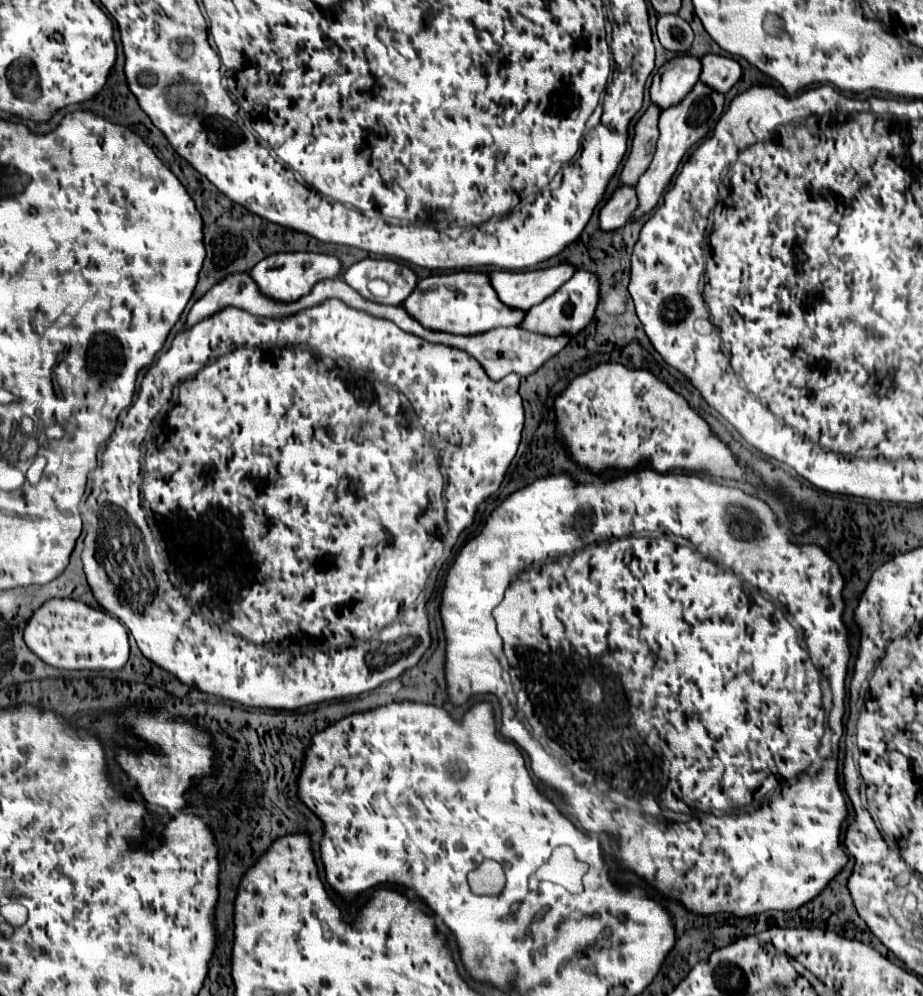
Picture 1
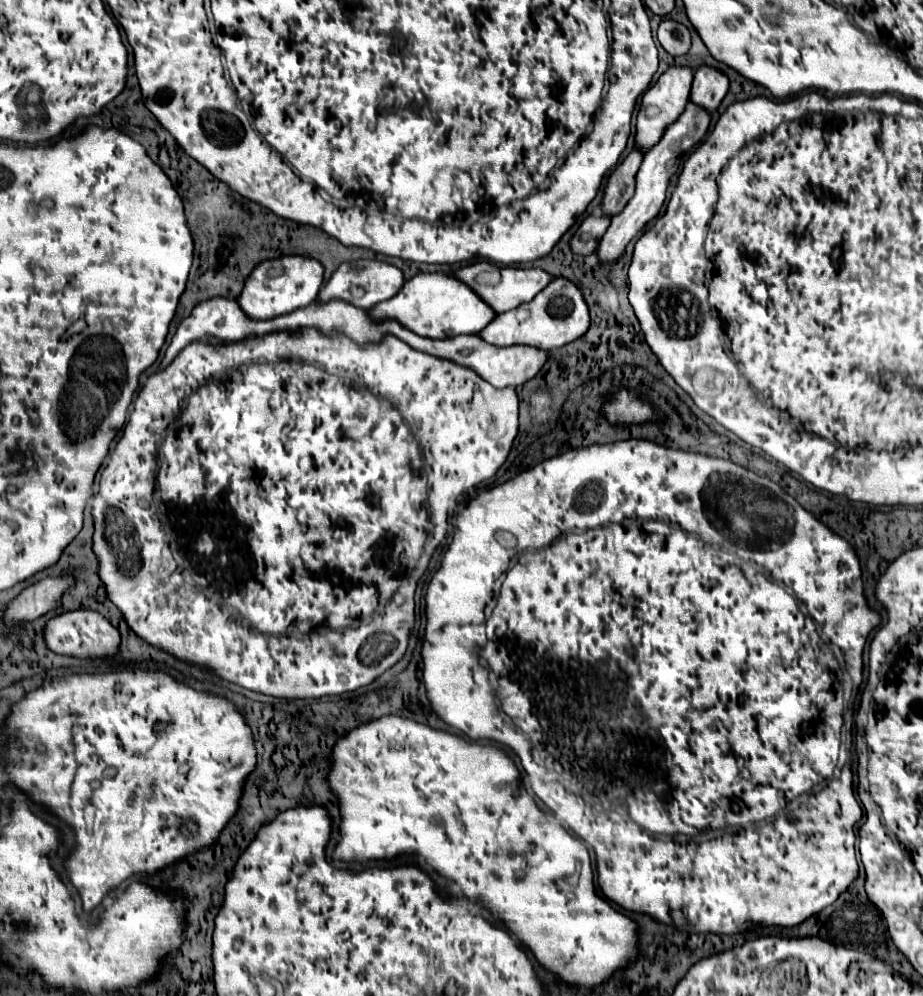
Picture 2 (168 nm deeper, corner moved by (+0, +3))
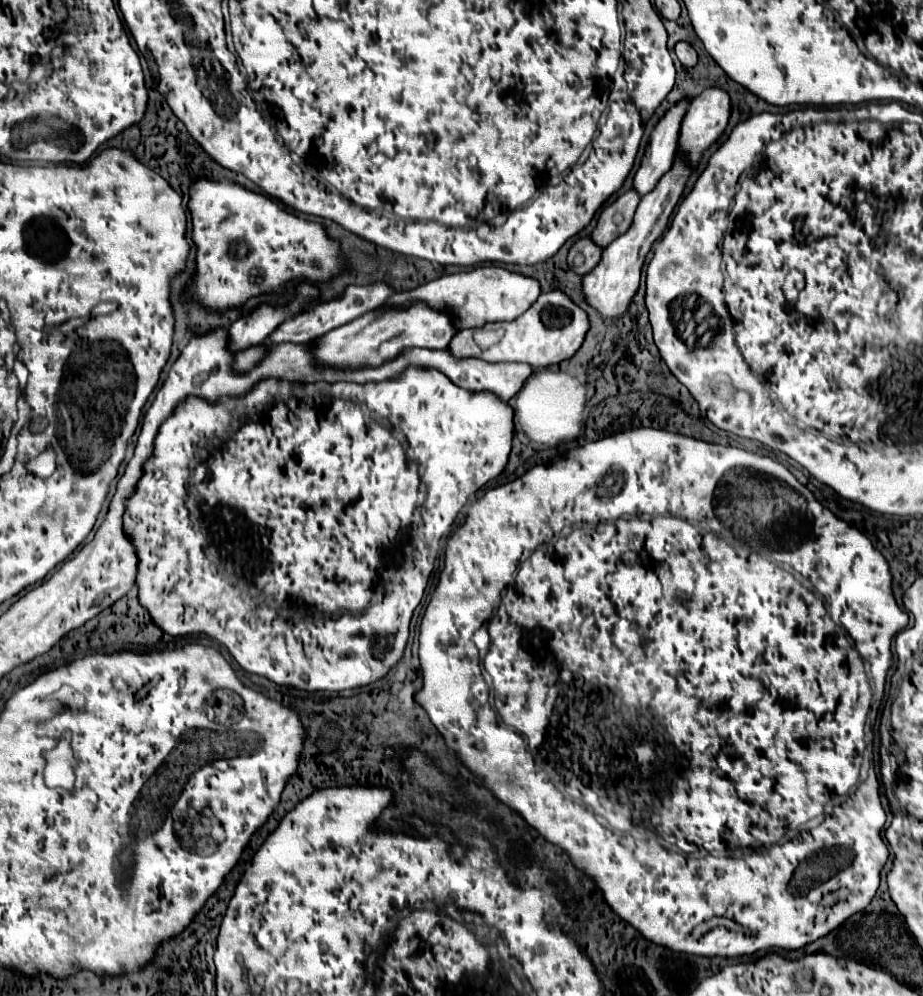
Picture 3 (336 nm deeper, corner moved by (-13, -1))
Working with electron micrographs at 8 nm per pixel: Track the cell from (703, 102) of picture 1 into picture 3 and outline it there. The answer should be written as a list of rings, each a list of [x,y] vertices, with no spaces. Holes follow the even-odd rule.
[[[681,153],[675,155],[673,167],[659,179],[655,189],[649,191],[641,199],[637,213],[635,213],[635,221],[629,227],[629,231],[623,233],[621,237],[617,237],[609,247],[605,247],[599,265],[583,277],[583,293],[589,301],[589,305],[593,305],[601,315],[617,317],[627,309],[631,297],[635,295],[635,291],[639,287],[639,277],[641,277],[641,267],[643,267],[645,255],[649,253],[651,245],[663,235],[663,231],[669,223],[669,217],[671,217],[677,201],[681,199],[685,183],[691,173],[693,173],[693,169],[691,169],[689,161],[685,157],[681,157]]]

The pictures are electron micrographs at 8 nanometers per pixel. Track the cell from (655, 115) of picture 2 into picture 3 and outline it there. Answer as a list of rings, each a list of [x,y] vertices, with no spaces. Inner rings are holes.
[[[683,97],[681,101],[677,101],[671,109],[665,111],[665,115],[653,127],[641,167],[637,169],[635,181],[633,181],[633,187],[639,191],[639,195],[649,193],[663,177],[663,173],[671,169],[673,157],[677,153],[677,143],[679,143],[681,119],[689,109],[689,101],[691,101],[689,97]]]

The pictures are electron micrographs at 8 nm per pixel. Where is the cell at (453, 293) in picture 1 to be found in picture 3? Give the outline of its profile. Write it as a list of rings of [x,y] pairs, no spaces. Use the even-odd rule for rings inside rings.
[[[407,301],[401,307],[383,307],[357,317],[355,321],[341,325],[327,335],[317,339],[315,355],[321,363],[333,367],[367,367],[381,365],[405,347],[427,347],[427,349],[447,349],[451,339],[459,333],[455,325],[455,315],[451,311],[437,311],[423,301]]]

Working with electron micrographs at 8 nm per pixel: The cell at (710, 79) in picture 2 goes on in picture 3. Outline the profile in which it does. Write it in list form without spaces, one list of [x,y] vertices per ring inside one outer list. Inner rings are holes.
[[[709,87],[689,103],[681,123],[679,149],[685,151],[691,165],[697,165],[701,153],[717,141],[725,131],[731,113],[731,97],[727,91]]]

